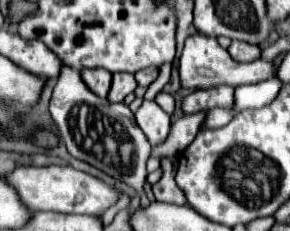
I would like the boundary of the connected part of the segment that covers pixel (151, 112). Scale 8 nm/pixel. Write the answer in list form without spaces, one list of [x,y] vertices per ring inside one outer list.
[[[144,100],[136,112],[136,122],[146,134],[152,148],[162,144],[170,134],[170,116],[152,100]]]

